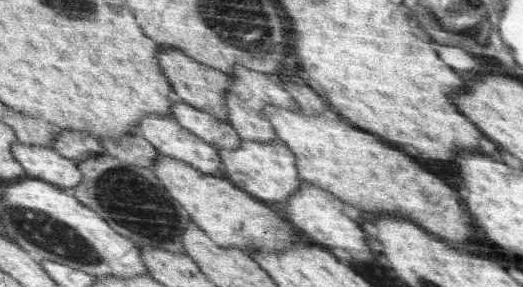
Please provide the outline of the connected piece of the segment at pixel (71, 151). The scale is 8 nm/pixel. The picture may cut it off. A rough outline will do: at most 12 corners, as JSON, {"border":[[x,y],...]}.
{"border":[[60,128],[53,149],[74,162],[106,151],[96,136]]}

